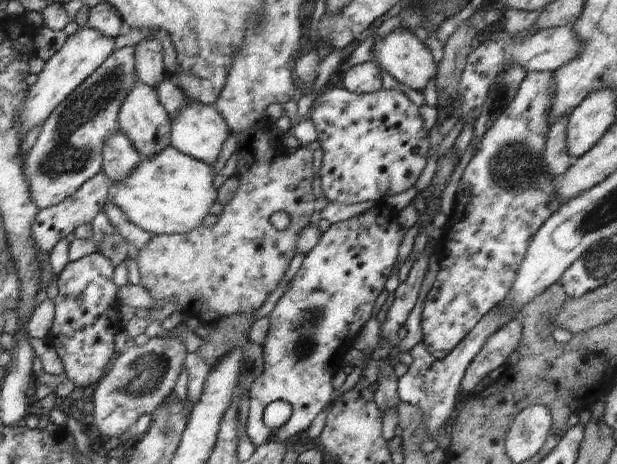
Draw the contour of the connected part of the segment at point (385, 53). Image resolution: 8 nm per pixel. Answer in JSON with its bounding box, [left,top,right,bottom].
[372,29,437,92]

